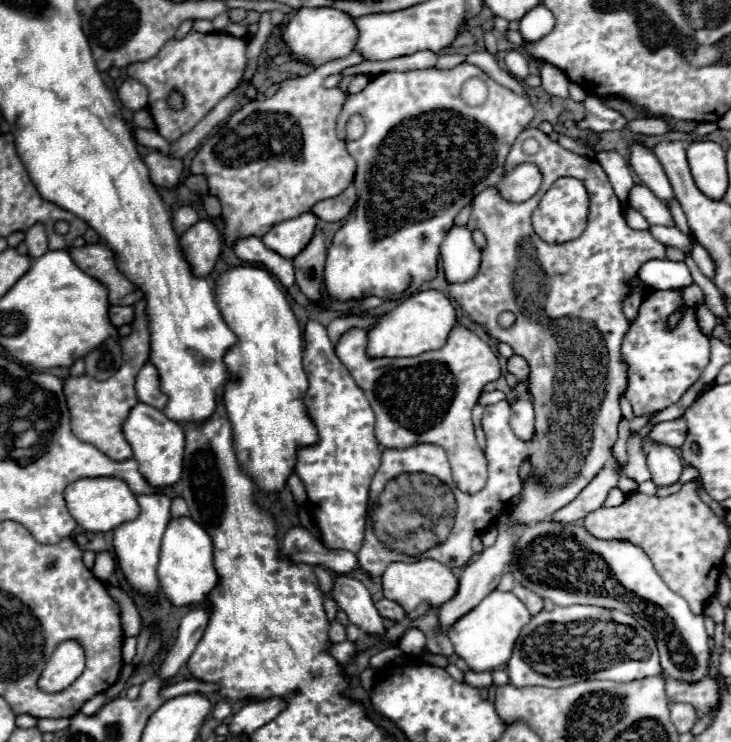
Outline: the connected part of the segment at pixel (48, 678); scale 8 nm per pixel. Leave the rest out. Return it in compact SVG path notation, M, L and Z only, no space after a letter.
M76 640L62 642L38 680L38 688L44 692L66 690L84 672L84 648Z

